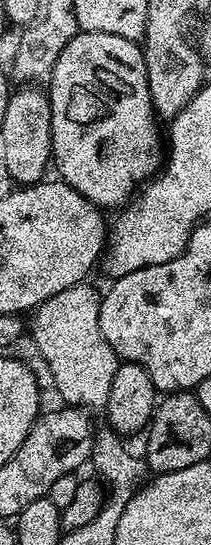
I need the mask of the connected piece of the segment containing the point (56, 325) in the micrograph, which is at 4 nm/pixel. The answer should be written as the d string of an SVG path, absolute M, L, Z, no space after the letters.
M83 281L48 297L48 301L39 303L32 312L32 318L28 323L28 335L34 338L50 375L54 378L54 387L62 398L63 404L79 409L91 409L90 407L105 408L108 397L112 393L112 377L116 377L116 369L119 365L118 354L104 341L104 333L100 333L100 291L89 287L89 282Z

